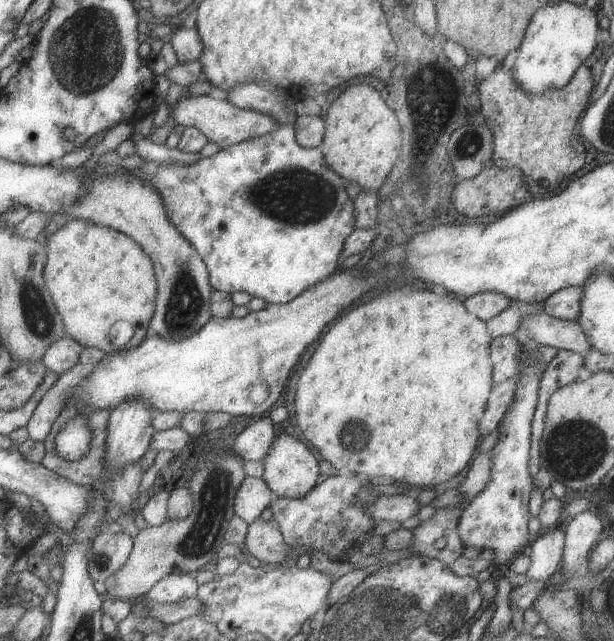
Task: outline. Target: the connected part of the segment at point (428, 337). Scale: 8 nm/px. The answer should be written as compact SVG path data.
M411 282L409 286L399 286L399 290L384 292L369 302L357 306L345 314L328 329L323 339L314 350L310 361L300 375L297 383L294 408L296 422L305 437L320 452L320 455L336 469L346 466L359 476L386 476L395 482L404 482L410 486L433 488L441 482L446 482L461 472L473 456L475 448L480 444L479 419L485 412L485 403L491 390L491 362L489 343L491 336L485 322L471 316L460 298L445 291L417 285Z

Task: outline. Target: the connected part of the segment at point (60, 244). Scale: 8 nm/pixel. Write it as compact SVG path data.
M72 217L68 219L64 226L61 226L59 230L50 236L48 247L48 263L45 268L45 280L47 289L51 291L51 296L53 296L57 308L64 318L64 326L68 330L67 335L75 338L77 342L81 342L85 347L103 348L107 353L119 353L120 351L132 350L143 343L152 332L150 327L153 316L156 315L158 296L156 268L149 253L145 252L145 249L128 234L119 232L113 228L107 228L107 226L101 226L101 224L95 224L89 220L85 220L85 218Z

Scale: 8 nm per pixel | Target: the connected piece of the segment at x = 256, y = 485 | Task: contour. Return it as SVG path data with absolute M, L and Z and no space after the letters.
M246 477L237 492L236 514L247 523L270 512L275 492L264 479Z

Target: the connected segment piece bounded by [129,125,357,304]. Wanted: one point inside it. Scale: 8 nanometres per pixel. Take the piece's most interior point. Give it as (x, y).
(270, 217)

